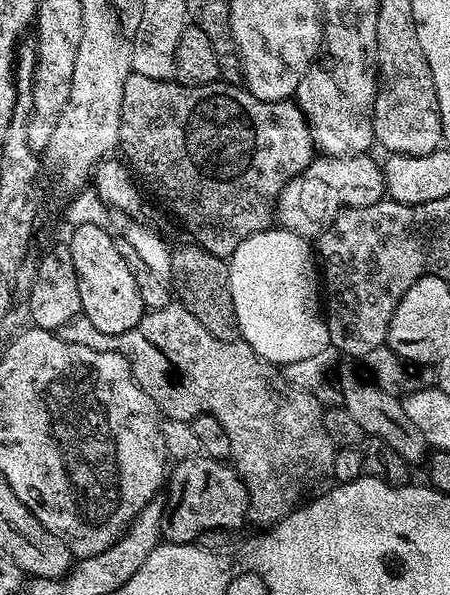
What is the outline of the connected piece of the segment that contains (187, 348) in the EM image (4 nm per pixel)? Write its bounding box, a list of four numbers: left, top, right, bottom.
[58,304,338,528]

